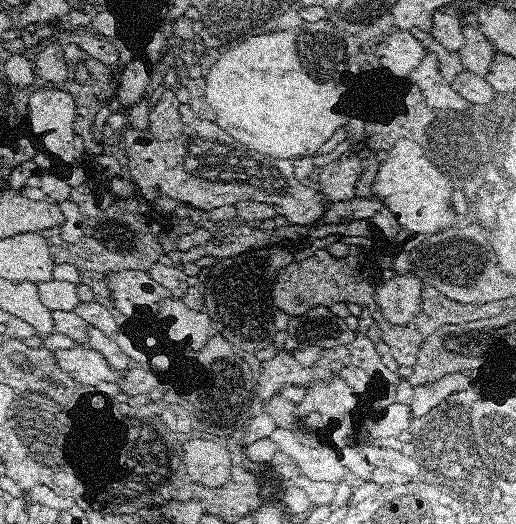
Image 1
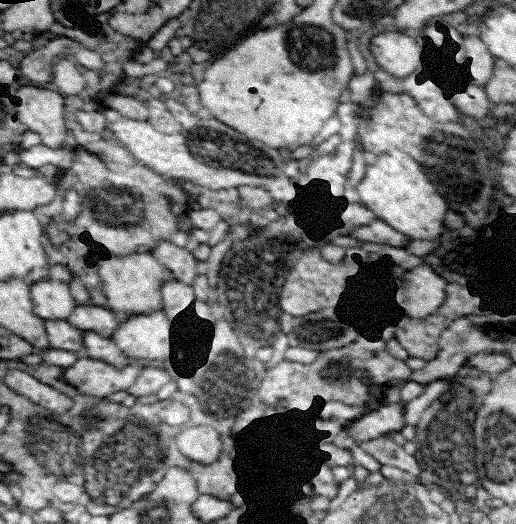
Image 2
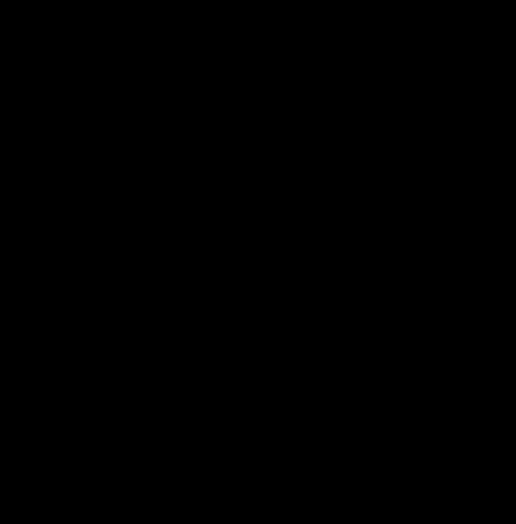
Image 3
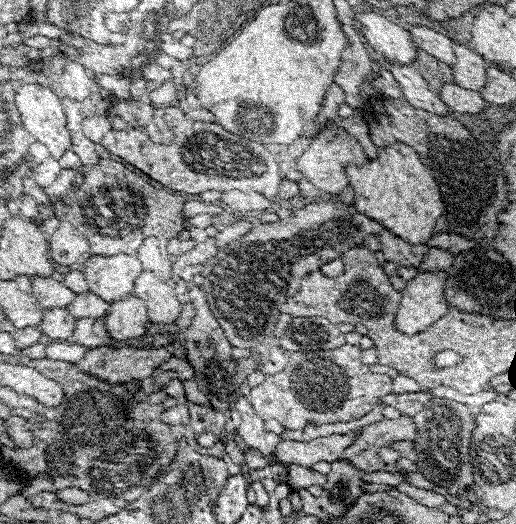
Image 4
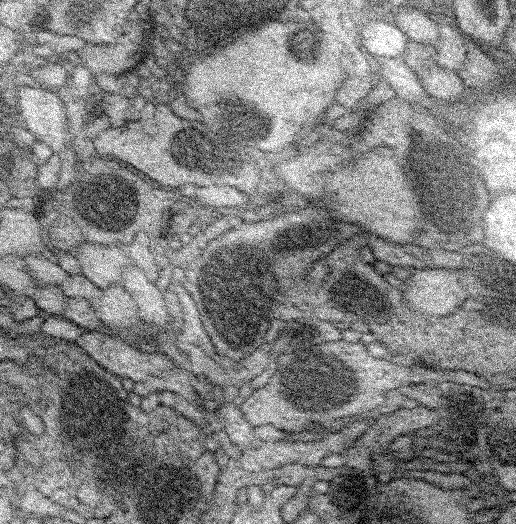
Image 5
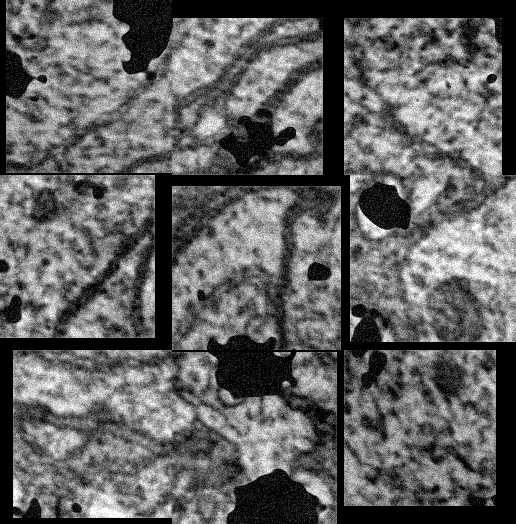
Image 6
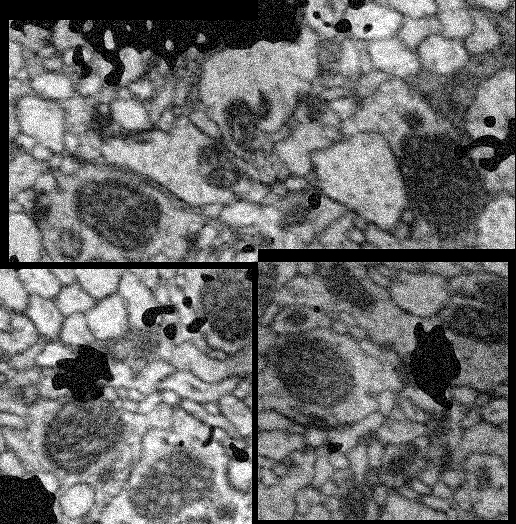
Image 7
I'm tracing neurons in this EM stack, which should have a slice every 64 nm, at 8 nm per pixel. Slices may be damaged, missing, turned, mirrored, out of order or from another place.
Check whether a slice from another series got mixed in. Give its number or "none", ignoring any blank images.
6

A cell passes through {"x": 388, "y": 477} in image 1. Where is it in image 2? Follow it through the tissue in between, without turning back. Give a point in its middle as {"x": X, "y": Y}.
{"x": 390, "y": 473}

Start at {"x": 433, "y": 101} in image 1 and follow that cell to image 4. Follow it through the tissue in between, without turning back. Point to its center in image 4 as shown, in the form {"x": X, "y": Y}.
{"x": 415, "y": 87}

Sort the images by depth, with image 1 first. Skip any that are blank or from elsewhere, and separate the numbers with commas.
1, 2, 4, 5, 7

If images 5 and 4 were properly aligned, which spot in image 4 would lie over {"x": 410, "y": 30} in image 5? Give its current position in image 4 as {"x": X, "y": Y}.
{"x": 416, "y": 35}

